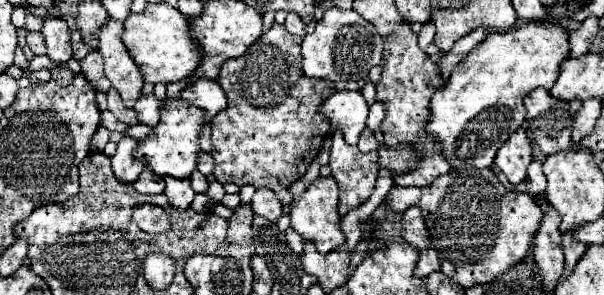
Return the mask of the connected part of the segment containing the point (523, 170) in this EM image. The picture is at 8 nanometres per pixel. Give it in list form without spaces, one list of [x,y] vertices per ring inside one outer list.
[[[519,127],[507,139],[507,143],[497,151],[495,163],[507,175],[511,185],[519,185],[527,175],[527,167],[529,167],[531,159],[533,159],[531,139],[529,139],[527,131],[523,127]]]

